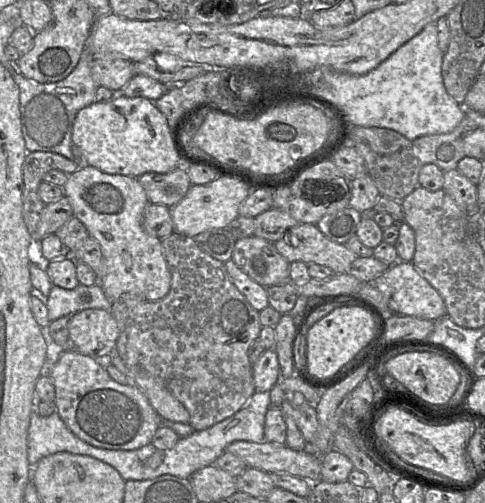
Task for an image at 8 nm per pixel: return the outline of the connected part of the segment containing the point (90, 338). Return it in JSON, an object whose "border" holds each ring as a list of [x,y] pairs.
{"border":[[[85,309],[69,322],[70,345],[85,356],[109,358],[115,351],[119,328],[111,312]]]}

